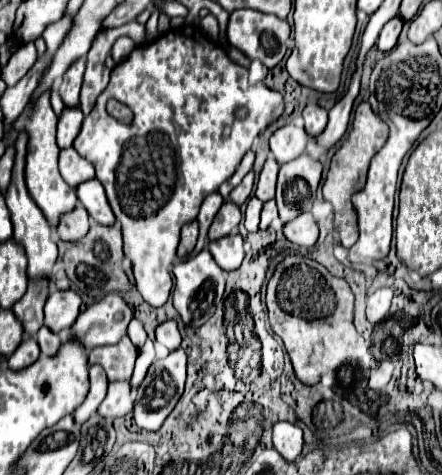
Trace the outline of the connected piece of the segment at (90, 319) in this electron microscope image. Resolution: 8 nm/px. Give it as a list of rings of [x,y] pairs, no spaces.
[[[106,294],[100,302],[82,312],[70,328],[70,338],[84,344],[86,352],[98,346],[116,344],[132,320],[128,304],[118,294]]]

